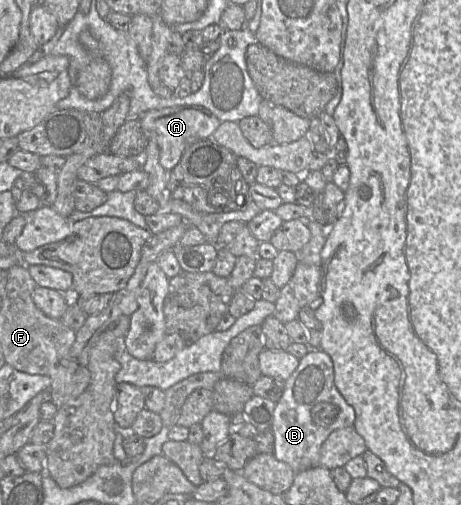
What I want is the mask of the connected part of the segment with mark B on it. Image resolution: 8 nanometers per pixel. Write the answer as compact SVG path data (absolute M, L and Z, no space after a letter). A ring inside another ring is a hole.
M311 348L300 359L298 367L285 381L285 389L276 403L272 422L274 455L287 463L295 473L316 467L321 446L334 430L354 426L355 410L344 399L334 383L331 357L320 348Z

